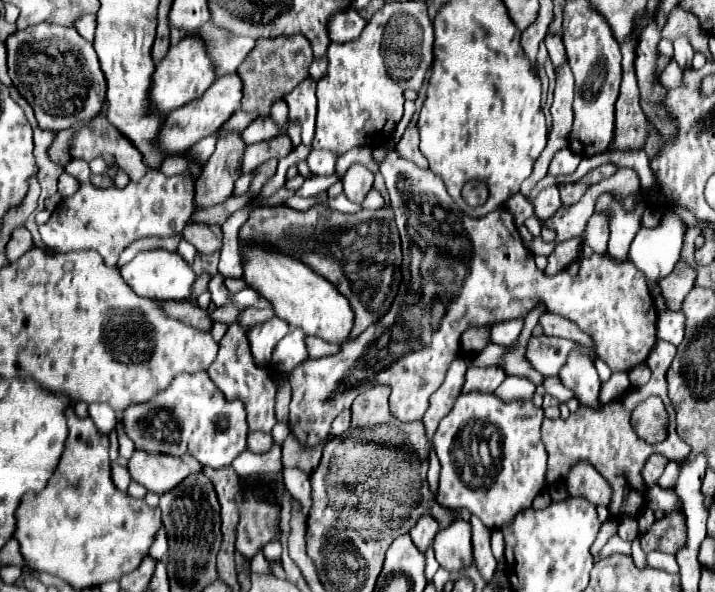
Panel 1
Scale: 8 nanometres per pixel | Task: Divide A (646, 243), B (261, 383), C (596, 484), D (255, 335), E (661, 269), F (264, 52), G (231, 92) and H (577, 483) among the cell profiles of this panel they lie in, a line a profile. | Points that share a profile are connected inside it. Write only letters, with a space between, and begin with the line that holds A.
A E
B
C H
D
F
G

